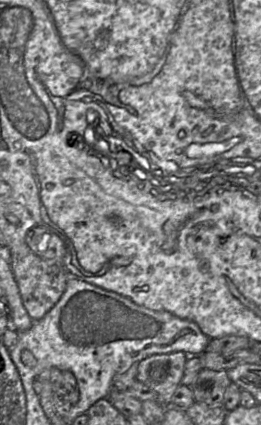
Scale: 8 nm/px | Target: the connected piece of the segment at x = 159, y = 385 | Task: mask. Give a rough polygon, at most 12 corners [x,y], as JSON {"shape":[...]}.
{"shape":[[188,355],[148,356],[137,363],[138,379],[171,407]]}

